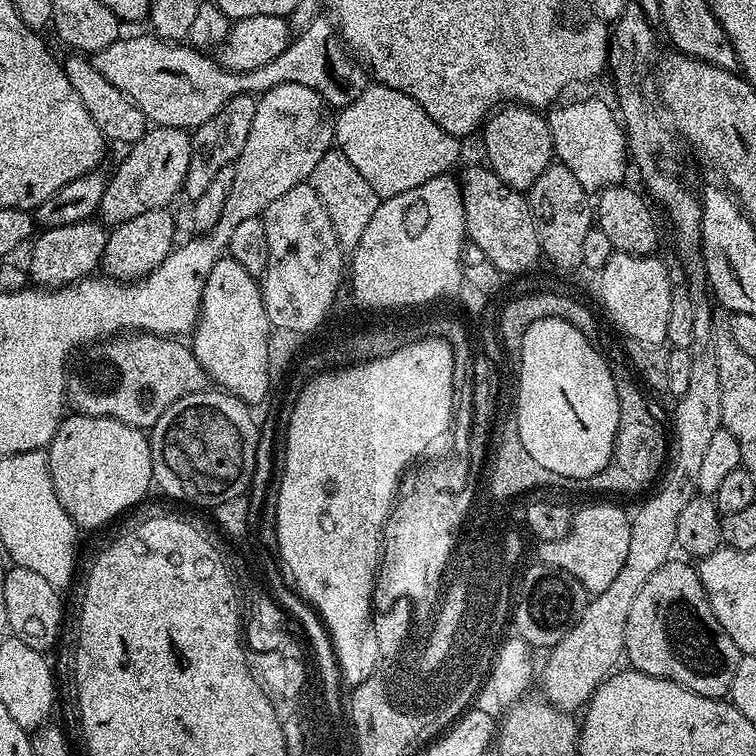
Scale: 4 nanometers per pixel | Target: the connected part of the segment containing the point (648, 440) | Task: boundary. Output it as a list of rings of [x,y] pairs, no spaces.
[[[623,378],[616,381],[618,394],[618,434],[610,462],[598,474],[586,482],[586,488],[592,492],[640,492],[643,488],[651,489],[657,483],[666,457],[670,452],[670,440],[664,437],[664,428],[658,417],[652,413],[648,400],[643,396],[639,383],[631,384]]]

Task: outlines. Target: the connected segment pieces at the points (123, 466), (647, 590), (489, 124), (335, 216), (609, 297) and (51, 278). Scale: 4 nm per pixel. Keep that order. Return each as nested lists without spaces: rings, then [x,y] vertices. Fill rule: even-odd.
[[[68,414],[46,449],[58,502],[77,529],[100,528],[132,508],[153,487],[152,445],[145,429],[105,416]]]
[[[684,558],[668,560],[658,566],[658,570],[654,570],[654,574],[650,574],[650,578],[642,585],[642,590],[638,590],[638,598],[634,598],[634,606],[630,606],[630,618],[626,618],[626,660],[632,663],[629,665],[635,671],[642,674],[673,680],[703,696],[724,698],[731,693],[734,670],[738,670],[742,653],[734,638],[722,630],[700,581],[699,571],[687,563],[691,564]]]
[[[505,104],[493,111],[482,125],[484,132],[484,152],[488,155],[487,167],[492,169],[506,186],[527,193],[538,182],[542,170],[554,162],[554,142],[547,119],[535,108],[525,108],[523,104]]]
[[[329,150],[314,166],[310,177],[312,189],[322,198],[322,206],[326,206],[326,214],[330,214],[330,222],[334,222],[334,234],[338,234],[340,247],[345,250],[353,250],[362,242],[362,233],[370,223],[370,218],[379,209],[381,197],[377,196],[376,191],[354,170],[350,158],[338,150]]]
[[[613,251],[610,262],[598,274],[600,280],[600,300],[612,319],[612,324],[640,346],[660,346],[666,341],[666,325],[670,319],[670,294],[674,287],[668,268],[659,260],[659,255],[635,256],[625,252]]]
[[[95,219],[74,222],[74,226],[43,229],[31,241],[32,257],[26,261],[27,275],[31,283],[45,290],[51,290],[64,288],[76,280],[91,277],[101,267],[108,233],[109,229]]]

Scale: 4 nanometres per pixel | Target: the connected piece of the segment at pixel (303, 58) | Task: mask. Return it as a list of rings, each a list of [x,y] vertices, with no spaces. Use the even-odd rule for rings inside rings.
[[[321,14],[317,20],[310,22],[304,32],[299,33],[289,43],[288,49],[274,62],[258,66],[258,70],[249,72],[230,72],[220,67],[211,55],[184,42],[162,40],[155,34],[148,36],[125,35],[115,40],[106,50],[91,57],[94,67],[106,82],[118,86],[142,110],[144,117],[157,128],[183,128],[195,130],[200,128],[218,110],[226,106],[236,96],[245,94],[263,94],[274,86],[284,82],[298,82],[310,86],[317,92],[325,105],[333,109],[345,108],[362,90],[368,87],[370,77],[342,43],[338,28],[327,15]]]

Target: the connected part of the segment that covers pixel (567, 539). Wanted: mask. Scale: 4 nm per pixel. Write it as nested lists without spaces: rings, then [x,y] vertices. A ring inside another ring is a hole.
[[[592,504],[572,517],[568,533],[560,540],[541,543],[539,559],[551,568],[560,568],[566,574],[578,578],[589,594],[606,590],[626,562],[626,550],[630,550],[629,513],[612,504]]]

